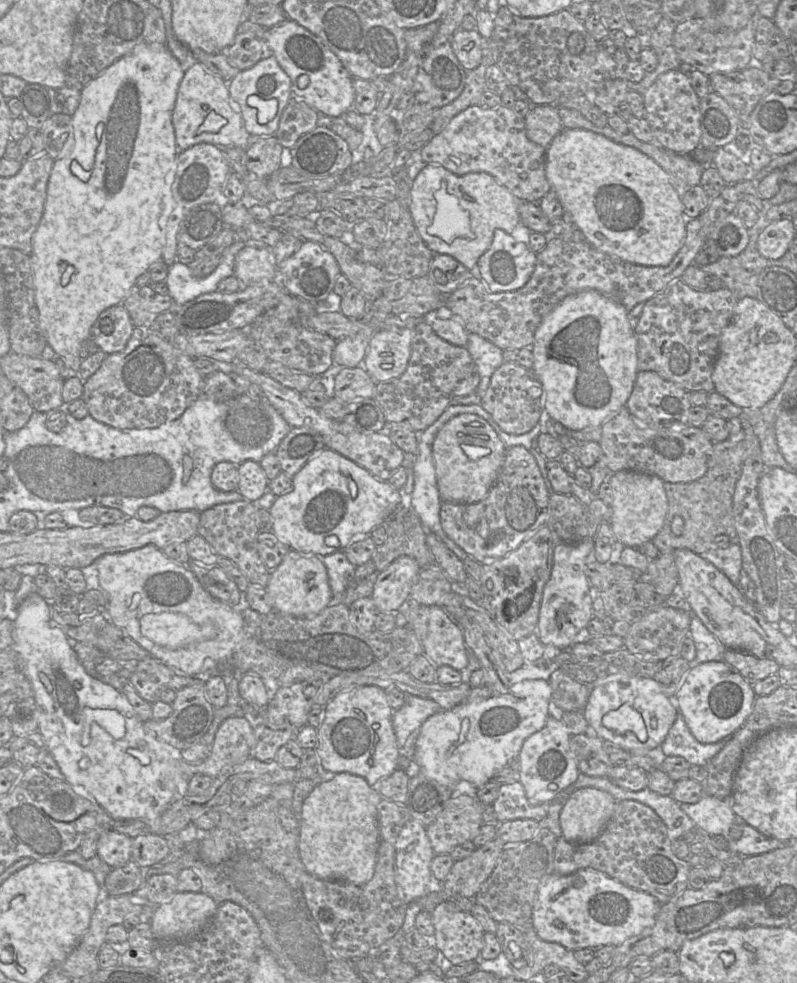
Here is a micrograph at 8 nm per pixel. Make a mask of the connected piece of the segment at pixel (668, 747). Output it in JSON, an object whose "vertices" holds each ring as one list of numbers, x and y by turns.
{"vertices":[[677,714,676,720,661,744,661,750,666,756,680,756,691,765,706,766,724,746,726,741,716,743,700,743,690,732,682,714]]}

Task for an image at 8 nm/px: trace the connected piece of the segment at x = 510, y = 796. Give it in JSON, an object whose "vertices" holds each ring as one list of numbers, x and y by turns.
{"vertices":[[518,781,500,785,498,797,492,807,498,823,515,819,533,819,542,822,547,815,547,805,530,805,524,787]]}

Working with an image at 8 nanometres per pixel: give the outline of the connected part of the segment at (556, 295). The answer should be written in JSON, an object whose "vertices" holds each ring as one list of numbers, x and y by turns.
{"vertices":[[736,184,726,185,718,195,711,198,708,207,697,218,687,219,684,244,666,267,632,264,597,250,587,241,553,238,537,253,535,269,522,288,516,291,490,292,481,279,473,276,454,292,445,295,445,304,437,310,437,317,458,319,467,332,479,335,504,351,531,347,535,331,543,318,570,294,593,289,622,304,629,312,638,303,645,303,680,279,686,268,694,264,696,255,706,246,712,224,717,218,734,213,741,200,735,186]]}

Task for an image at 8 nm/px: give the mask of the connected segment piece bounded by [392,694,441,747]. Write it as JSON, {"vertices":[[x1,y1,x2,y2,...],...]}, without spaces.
{"vertices":[[411,694,404,695,404,704,393,712,392,725,399,747,404,746,409,735,418,730,426,719,441,710,431,699]]}

